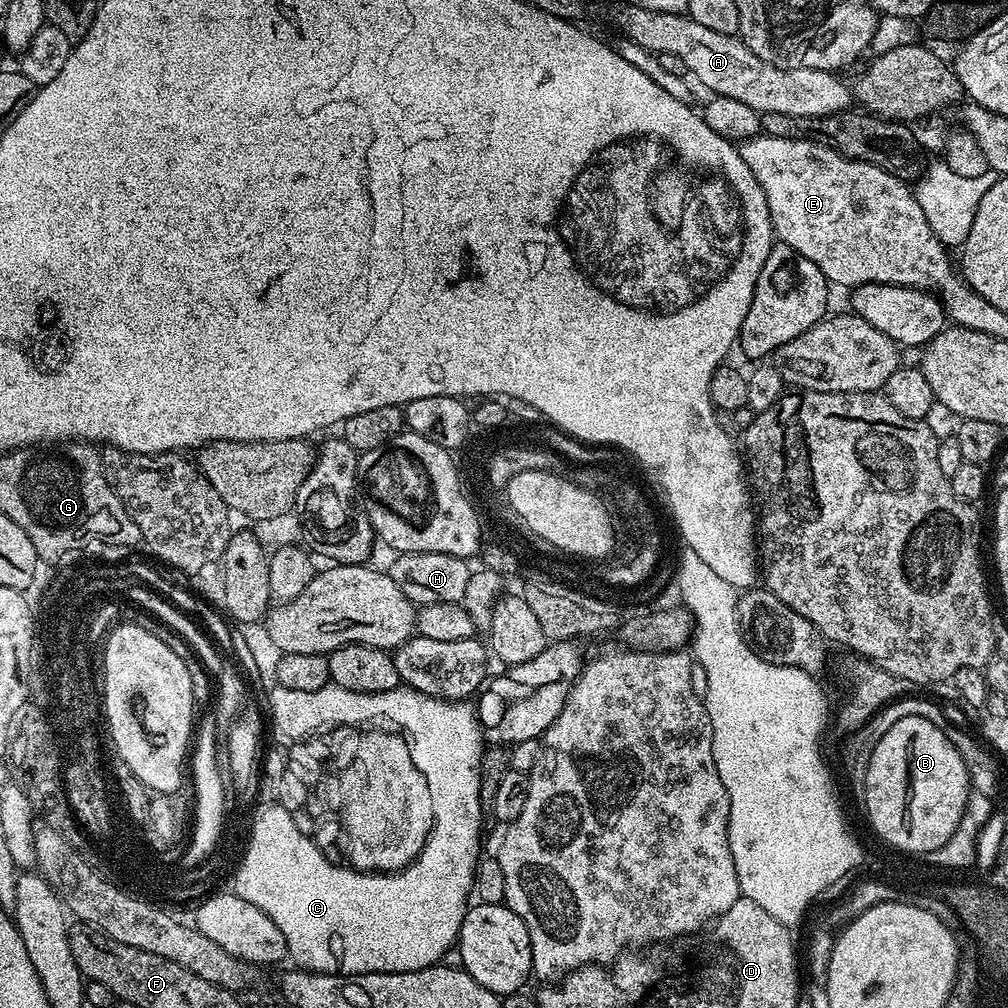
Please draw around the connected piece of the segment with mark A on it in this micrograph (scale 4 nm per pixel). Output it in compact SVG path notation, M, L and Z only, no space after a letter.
M640 3L624 4L621 8L616 8L612 12L612 20L620 27L620 32L624 36L629 36L640 48L645 48L653 54L675 54L677 58L682 58L685 69L704 88L709 88L709 93L717 96L735 98L738 102L750 106L750 110L761 114L782 114L783 116L793 116L794 118L818 118L819 116L829 116L839 112L847 112L853 107L853 89L848 84L844 85L839 80L836 72L826 70L814 70L813 68L779 68L770 62L762 62L746 46L739 35L727 36L726 34L716 34L714 30L709 30L706 26L698 26L683 12L659 12L643 8Z

